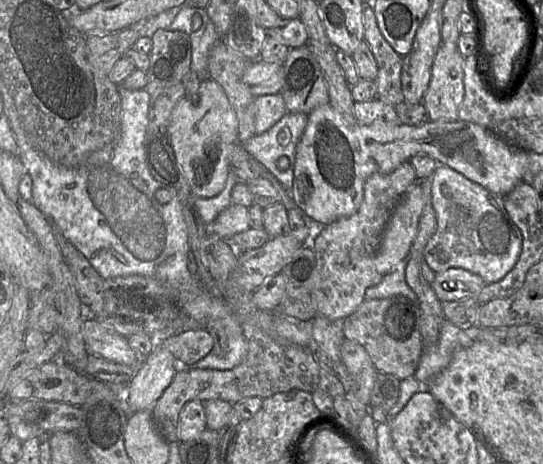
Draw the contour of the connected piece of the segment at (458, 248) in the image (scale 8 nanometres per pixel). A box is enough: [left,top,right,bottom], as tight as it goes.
[423,165,522,284]

